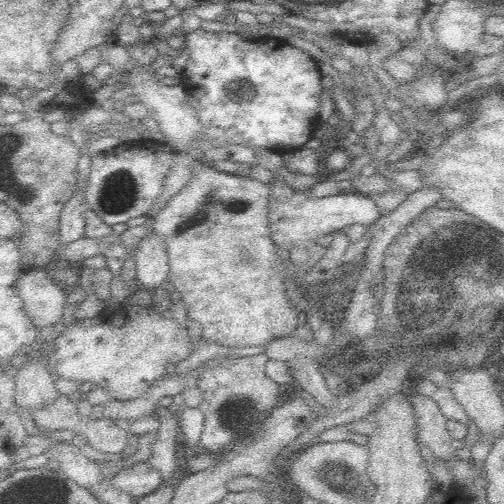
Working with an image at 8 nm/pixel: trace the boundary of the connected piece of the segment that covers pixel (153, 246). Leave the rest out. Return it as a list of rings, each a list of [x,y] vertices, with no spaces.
[[[156,231],[148,232],[133,251],[132,258],[135,260],[136,269],[136,276],[133,279],[135,287],[154,290],[166,285],[169,257],[164,236]]]

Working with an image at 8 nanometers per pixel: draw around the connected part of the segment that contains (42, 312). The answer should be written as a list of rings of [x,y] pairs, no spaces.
[[[32,267],[16,279],[15,290],[23,302],[28,318],[39,329],[51,329],[63,316],[66,307],[64,285],[52,279],[46,269]]]

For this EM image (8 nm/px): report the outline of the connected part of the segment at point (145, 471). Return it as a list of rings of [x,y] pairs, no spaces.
[[[134,459],[124,469],[117,470],[111,482],[116,488],[127,492],[137,500],[154,492],[163,480],[160,471],[154,469],[150,463]]]

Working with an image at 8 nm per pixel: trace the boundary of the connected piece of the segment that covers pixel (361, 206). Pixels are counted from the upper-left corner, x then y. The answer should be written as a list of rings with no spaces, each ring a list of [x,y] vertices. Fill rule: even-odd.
[[[351,189],[336,196],[326,196],[326,198],[316,198],[311,192],[307,196],[294,193],[286,200],[270,200],[267,208],[270,236],[278,247],[286,250],[285,254],[288,254],[296,245],[307,246],[322,235],[332,234],[344,226],[363,224],[368,227],[380,214],[382,209],[376,205],[373,196]]]

